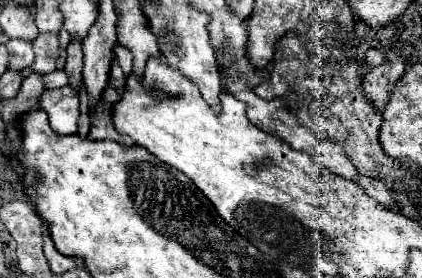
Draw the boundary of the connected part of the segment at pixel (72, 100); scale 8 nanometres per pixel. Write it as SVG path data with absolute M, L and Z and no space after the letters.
M72 85L60 89L46 89L40 97L40 107L48 113L50 127L58 135L78 133L80 119L80 99L78 91Z

